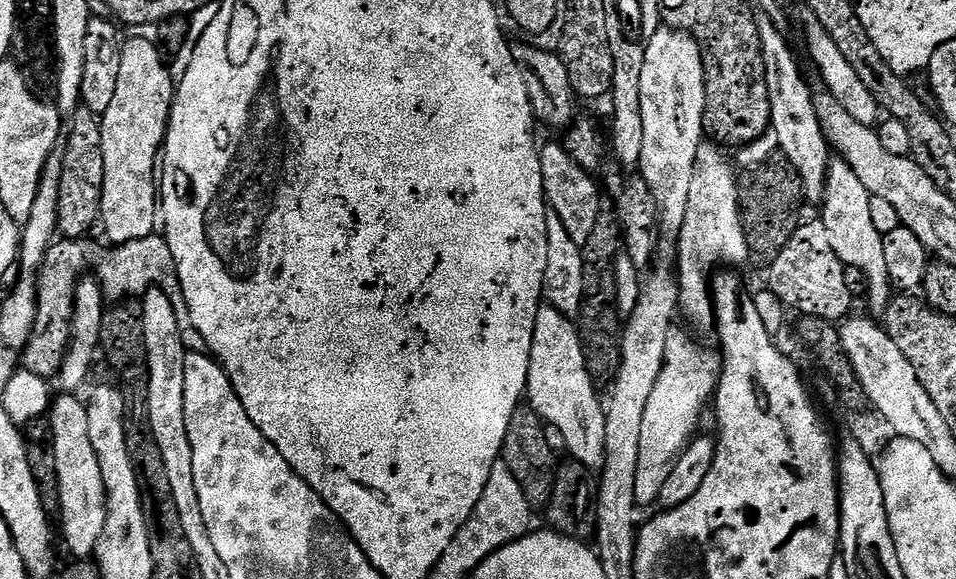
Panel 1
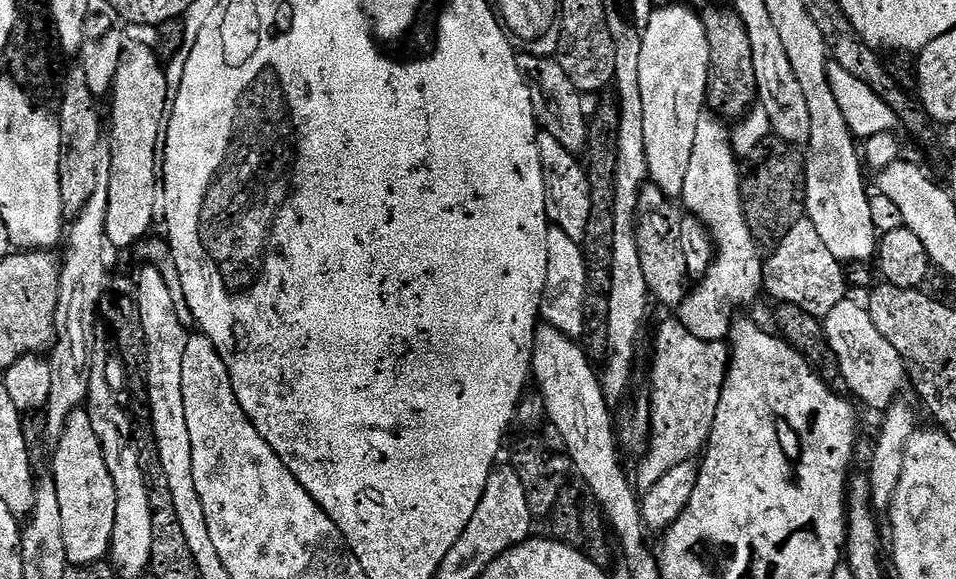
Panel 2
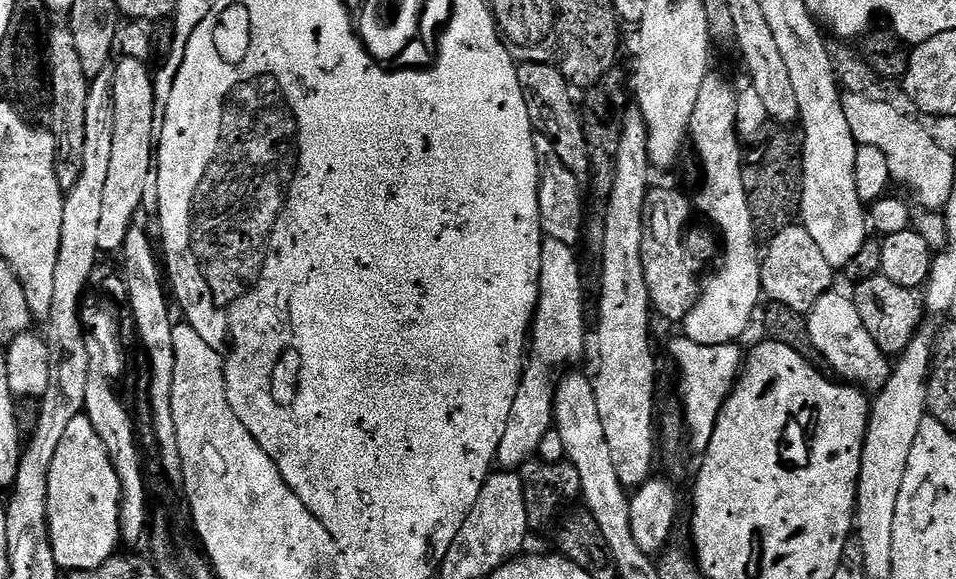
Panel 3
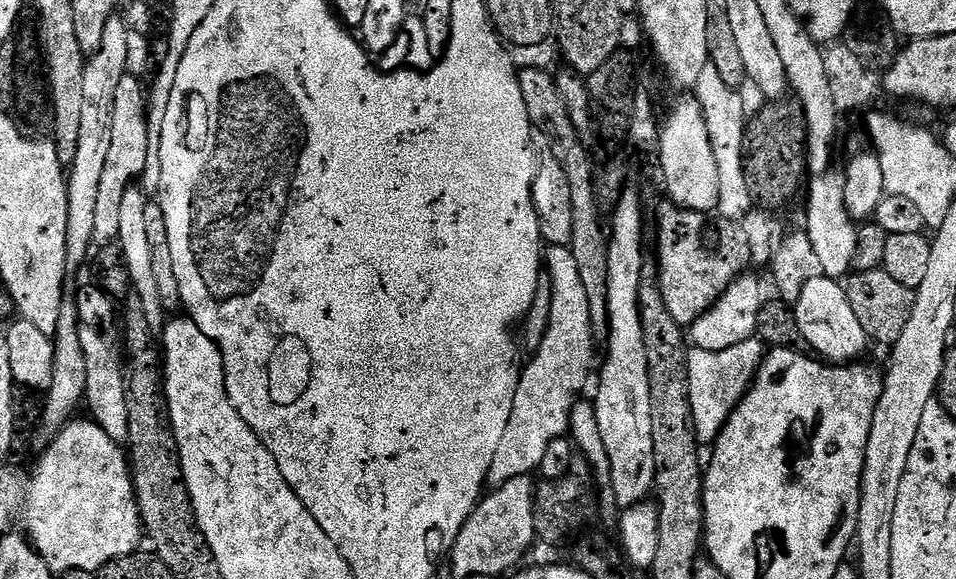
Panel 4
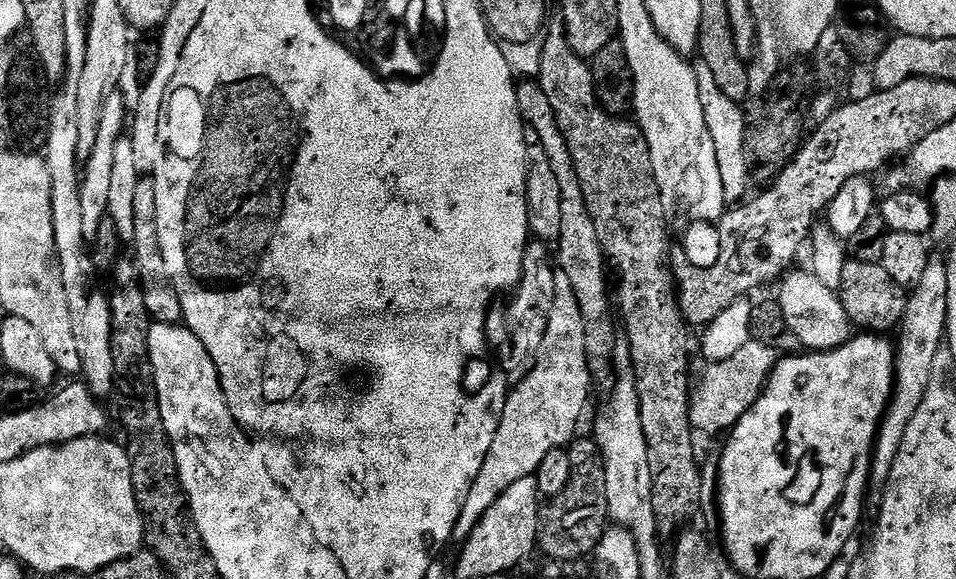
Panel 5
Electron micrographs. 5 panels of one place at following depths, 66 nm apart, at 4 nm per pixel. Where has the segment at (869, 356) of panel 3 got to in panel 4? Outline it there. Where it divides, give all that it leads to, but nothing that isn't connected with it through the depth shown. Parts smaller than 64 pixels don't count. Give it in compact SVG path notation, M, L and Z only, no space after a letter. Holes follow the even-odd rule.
M821 274L807 282L803 292L801 292L801 296L794 305L796 329L800 332L800 340L803 343L808 343L813 348L811 351L817 357L823 358L828 362L856 362L863 357L860 355L870 347L870 341L866 330L862 330L862 322L858 322L858 314L854 314L854 306L850 306L845 285L843 283L835 284L832 280L835 279Z

